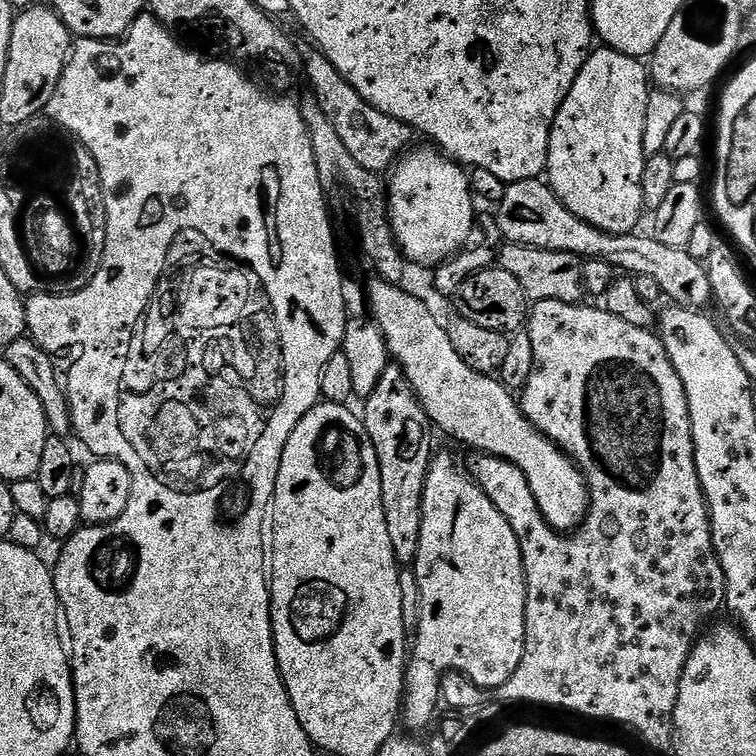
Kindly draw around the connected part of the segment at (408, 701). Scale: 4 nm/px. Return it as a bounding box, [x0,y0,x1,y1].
[402,451,528,733]

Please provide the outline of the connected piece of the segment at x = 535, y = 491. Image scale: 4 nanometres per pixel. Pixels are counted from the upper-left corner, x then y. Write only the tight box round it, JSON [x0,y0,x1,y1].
[368,278,590,534]

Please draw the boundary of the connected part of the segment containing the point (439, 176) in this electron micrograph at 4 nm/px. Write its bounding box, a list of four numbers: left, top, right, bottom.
[386,147,478,266]

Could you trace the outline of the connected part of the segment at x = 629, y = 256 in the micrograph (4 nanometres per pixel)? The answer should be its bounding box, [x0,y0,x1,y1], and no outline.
[496,179,713,310]

